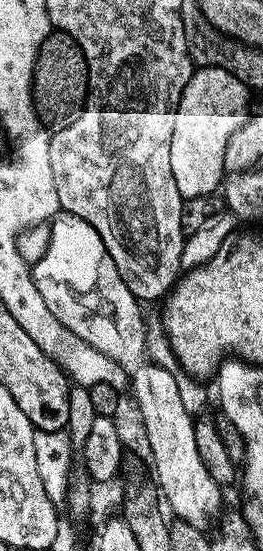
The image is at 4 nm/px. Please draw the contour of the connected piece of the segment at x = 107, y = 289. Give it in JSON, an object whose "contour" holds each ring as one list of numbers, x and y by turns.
{"contour":[[70,212,54,216,49,245,43,256,31,264,31,271,39,294,43,294,43,302,47,302,51,314,55,314,71,334,83,338,83,342,90,344,96,352,107,354,107,358,122,368,131,369,133,396,141,411,143,430,155,468,153,476,160,495,178,519,206,529,210,518,220,513,222,487,211,478,196,449,194,417,179,399,175,376,163,370,163,366,146,362,147,316,141,313,142,305,127,282,123,282,115,258,111,258,107,246,103,246,103,238,99,238,99,230,95,230,91,222,83,222,83,218]]}

